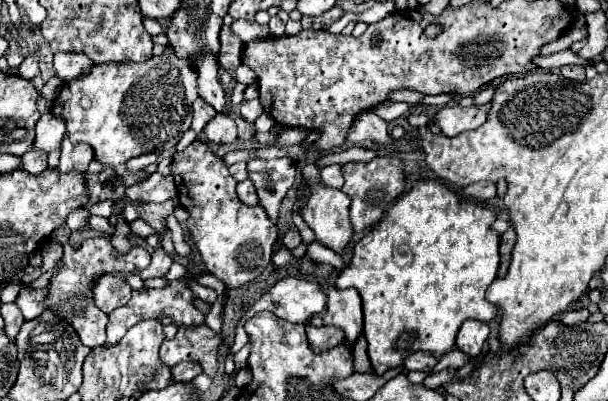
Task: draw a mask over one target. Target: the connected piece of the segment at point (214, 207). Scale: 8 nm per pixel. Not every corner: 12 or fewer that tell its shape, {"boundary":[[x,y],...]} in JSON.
{"boundary":[[202,140],[172,176],[206,270],[230,290],[268,268],[278,230],[240,202]]}

